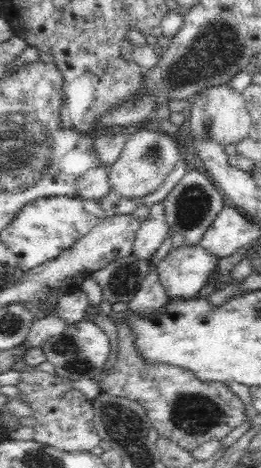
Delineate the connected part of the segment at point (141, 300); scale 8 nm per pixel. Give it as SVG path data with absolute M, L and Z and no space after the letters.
M153 256L147 260L147 263L149 265L147 277L129 301L128 310L134 311L137 315L153 317L153 315L159 315L165 309L169 296L167 296L165 286L159 279L157 263L153 262Z

